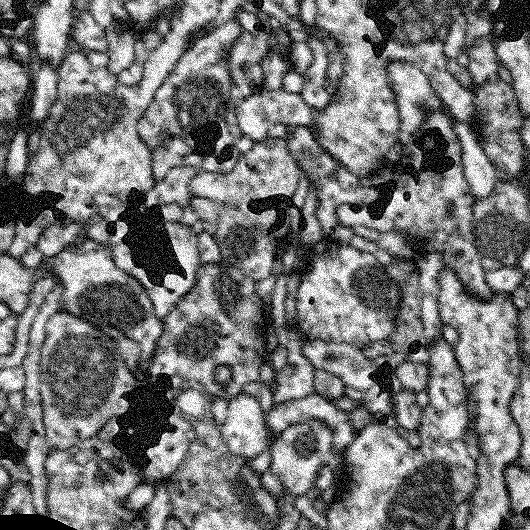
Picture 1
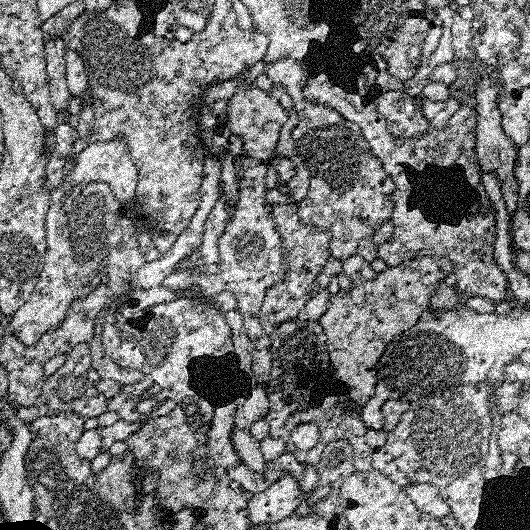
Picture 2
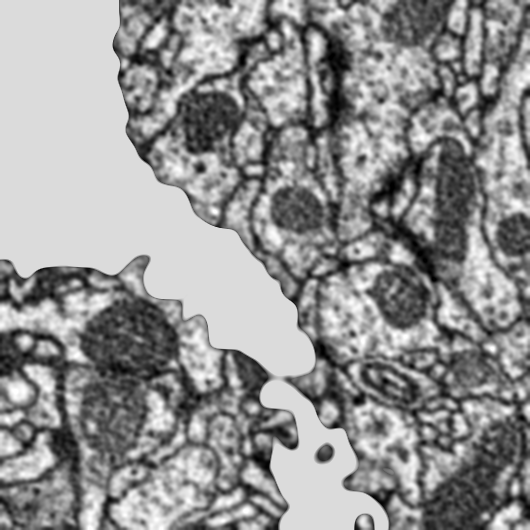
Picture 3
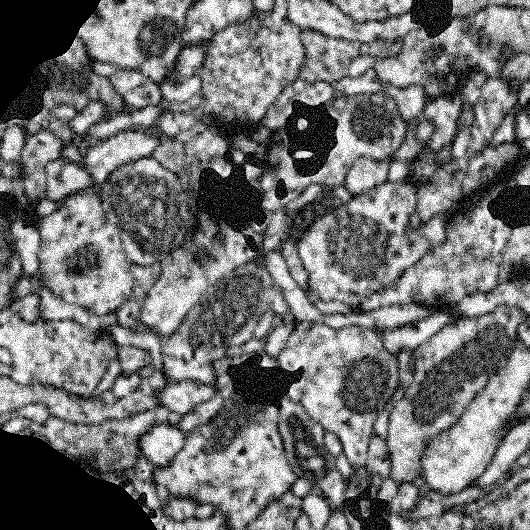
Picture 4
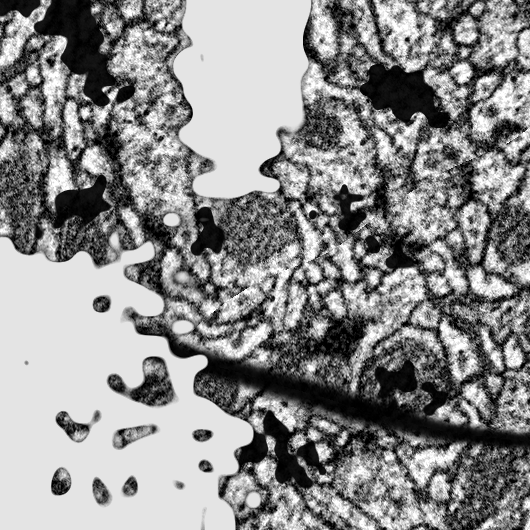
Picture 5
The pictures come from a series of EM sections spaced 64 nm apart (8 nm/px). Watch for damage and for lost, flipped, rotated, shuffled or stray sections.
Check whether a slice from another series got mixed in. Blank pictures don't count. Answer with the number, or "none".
none

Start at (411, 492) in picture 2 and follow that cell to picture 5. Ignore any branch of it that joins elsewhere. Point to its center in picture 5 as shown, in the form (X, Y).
(438, 489)

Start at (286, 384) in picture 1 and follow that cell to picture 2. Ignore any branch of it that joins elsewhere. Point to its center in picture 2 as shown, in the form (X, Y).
(246, 446)

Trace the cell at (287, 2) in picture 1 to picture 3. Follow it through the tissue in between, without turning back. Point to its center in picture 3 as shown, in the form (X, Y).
(382, 50)

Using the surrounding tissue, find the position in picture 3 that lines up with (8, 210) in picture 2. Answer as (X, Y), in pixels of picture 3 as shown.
(520, 188)

